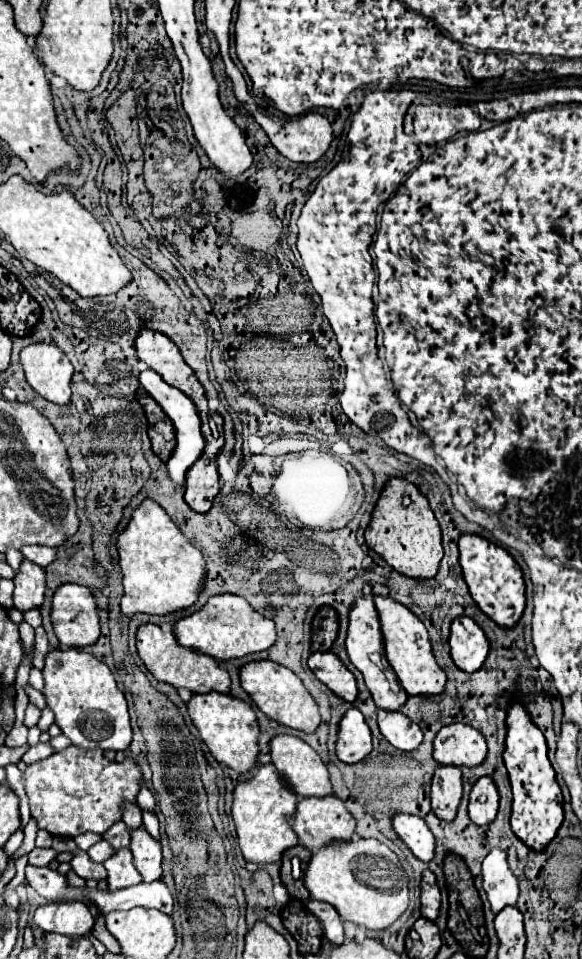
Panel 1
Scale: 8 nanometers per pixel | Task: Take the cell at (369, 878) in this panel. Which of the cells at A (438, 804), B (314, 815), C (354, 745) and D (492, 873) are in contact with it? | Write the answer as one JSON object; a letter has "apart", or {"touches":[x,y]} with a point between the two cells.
{"A":"apart","B":{"touches":[322,847]},"C":"apart","D":"apart"}

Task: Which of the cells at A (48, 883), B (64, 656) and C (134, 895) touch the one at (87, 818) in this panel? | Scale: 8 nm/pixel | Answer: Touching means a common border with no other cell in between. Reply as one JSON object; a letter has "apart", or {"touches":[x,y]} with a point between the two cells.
{"A":"apart","B":{"touches":[87,748]},"C":"apart"}

